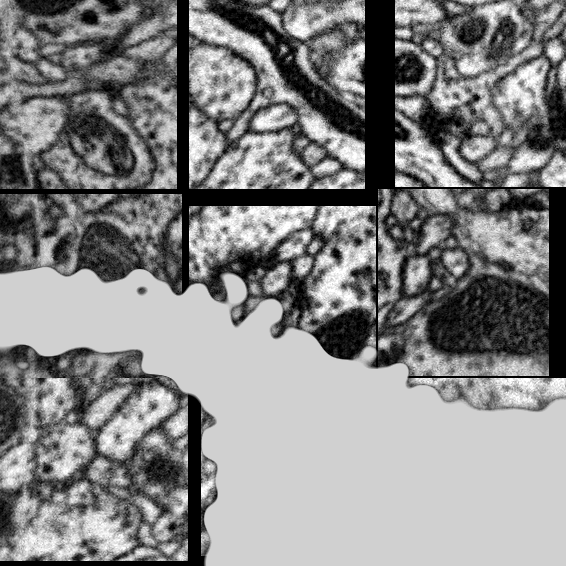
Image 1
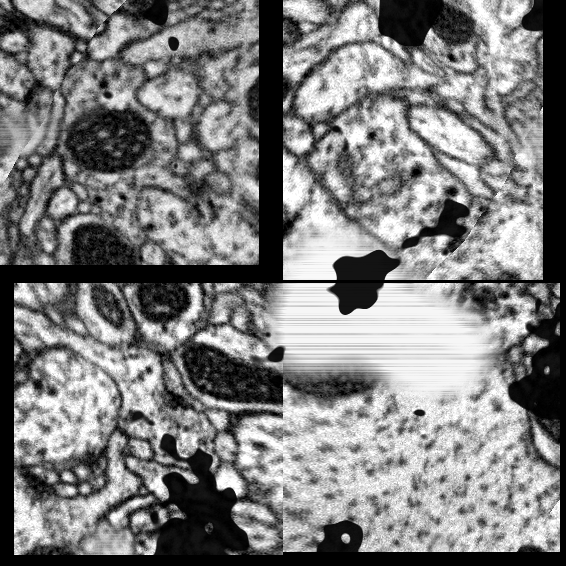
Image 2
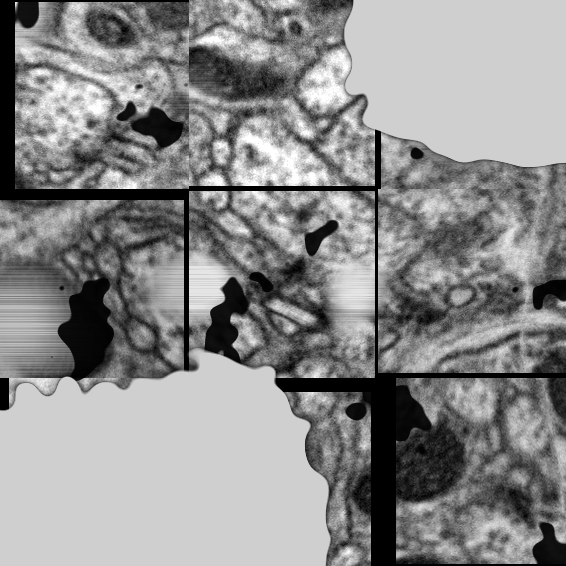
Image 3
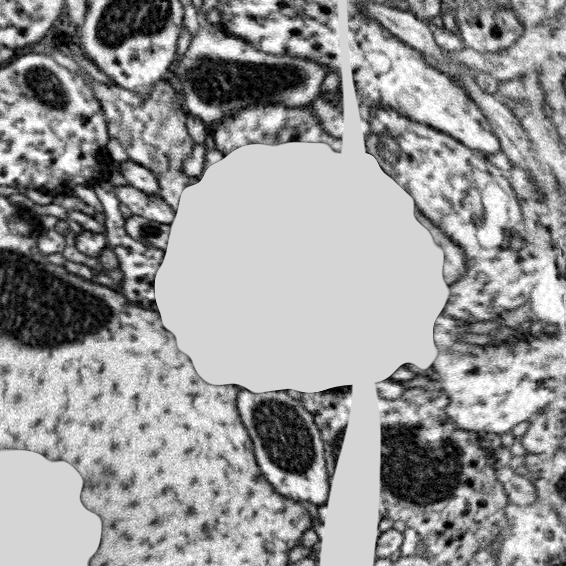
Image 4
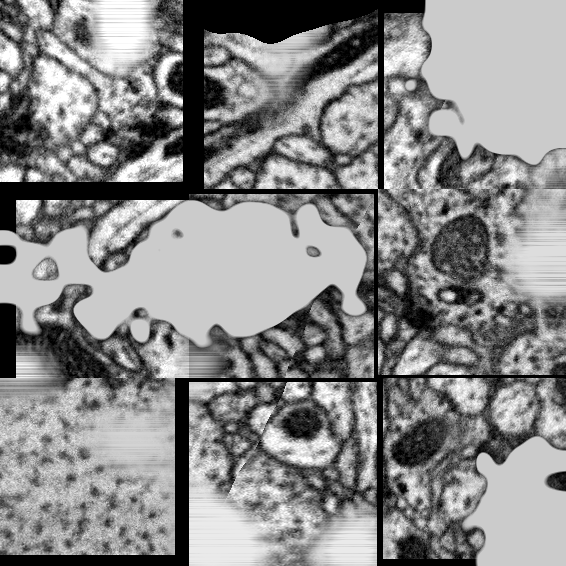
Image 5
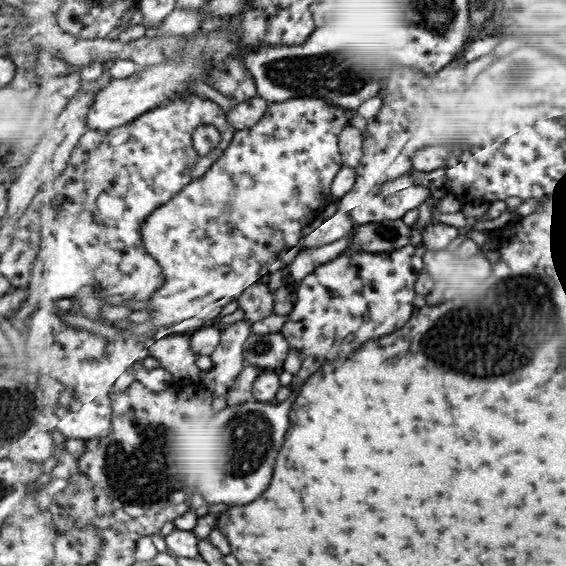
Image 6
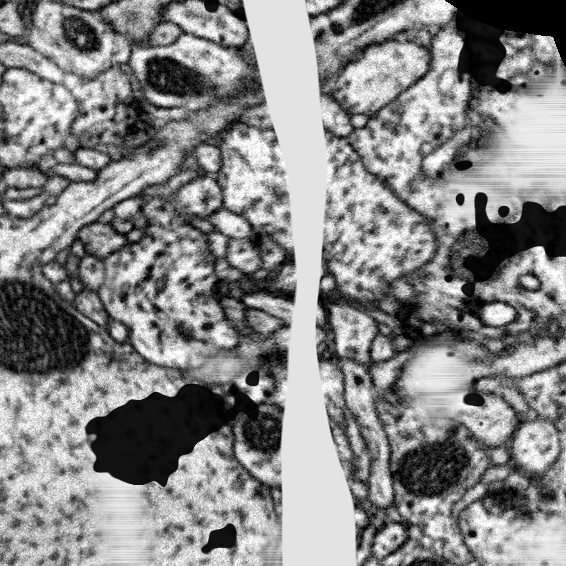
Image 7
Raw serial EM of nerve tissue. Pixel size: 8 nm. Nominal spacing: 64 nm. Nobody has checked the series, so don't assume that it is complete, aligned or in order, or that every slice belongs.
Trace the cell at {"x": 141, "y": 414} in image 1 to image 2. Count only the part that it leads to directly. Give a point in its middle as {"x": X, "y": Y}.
{"x": 172, "y": 96}

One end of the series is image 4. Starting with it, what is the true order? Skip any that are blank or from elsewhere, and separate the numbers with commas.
4, 6, 2, 3, 7, 5, 1

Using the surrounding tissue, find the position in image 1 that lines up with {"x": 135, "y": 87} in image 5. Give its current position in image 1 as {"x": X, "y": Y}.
{"x": 448, "y": 80}

